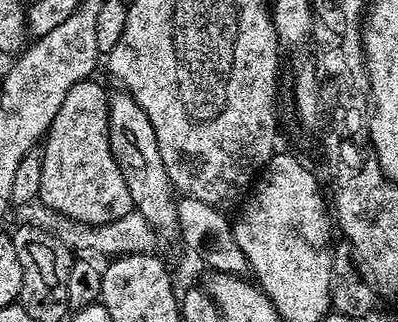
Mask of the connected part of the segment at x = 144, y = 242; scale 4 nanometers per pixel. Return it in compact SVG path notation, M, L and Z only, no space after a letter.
M39 200L27 202L26 205L19 207L18 214L20 214L19 221L23 225L37 226L50 232L58 240L62 240L62 244L66 244L66 248L76 256L87 256L93 260L101 260L100 258L111 260L122 254L150 254L157 249L155 247L158 241L156 230L146 220L146 216L142 216L142 212L134 209L126 212L126 216L120 217L119 220L110 220L110 224L98 224L97 226L70 220L46 208Z

